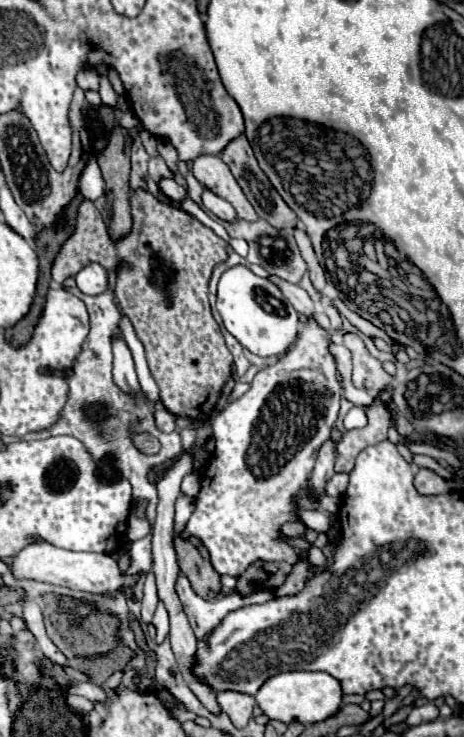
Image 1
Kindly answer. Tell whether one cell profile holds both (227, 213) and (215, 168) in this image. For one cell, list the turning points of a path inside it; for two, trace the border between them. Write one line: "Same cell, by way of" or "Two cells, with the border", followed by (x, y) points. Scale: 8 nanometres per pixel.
Two cells, with the border (203, 186), (208, 187), (213, 193), (229, 201), (237, 212), (238, 218)

